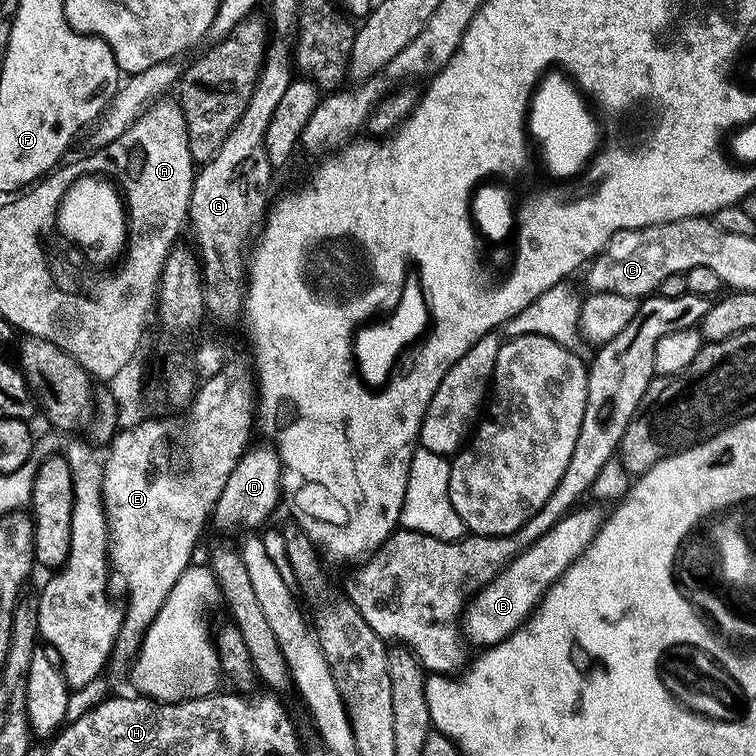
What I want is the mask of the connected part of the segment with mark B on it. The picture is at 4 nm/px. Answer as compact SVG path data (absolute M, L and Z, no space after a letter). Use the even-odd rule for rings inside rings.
M577 507L575 510L569 512L568 515L562 517L549 532L544 534L540 540L535 540L520 555L515 556L509 562L507 568L503 568L482 591L477 592L468 601L462 617L462 632L473 645L475 645L474 643L484 644L483 646L500 644L510 634L517 632L528 621L528 617L536 611L536 607L540 604L540 600L544 595L550 590L550 586L554 586L554 582L558 582L558 578L562 578L564 571L591 546L594 538L599 534L600 528L604 525L606 512L603 512L600 508L584 507Z

